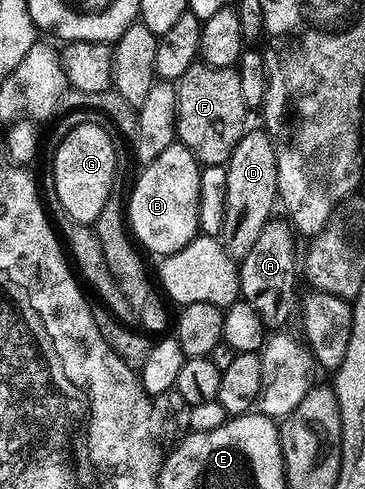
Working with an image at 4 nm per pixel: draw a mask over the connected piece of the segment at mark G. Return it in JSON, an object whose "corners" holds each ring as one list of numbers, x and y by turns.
{"corners":[[96,123,78,124,78,128,70,128,70,132,58,144,58,148,51,151,50,169,54,176,54,192,58,192,58,201,62,208,74,216,82,224,92,226,88,218,95,224,98,220,96,210,102,212,100,202,106,204,110,196,111,185,114,181,115,152,114,144,111,143,110,130,108,126,101,126,99,130]]}

